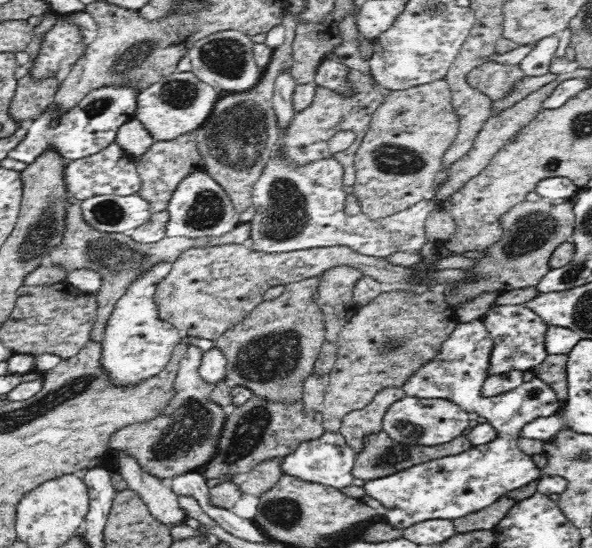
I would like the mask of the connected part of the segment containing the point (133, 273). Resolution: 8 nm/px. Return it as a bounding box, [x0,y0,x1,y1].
[50,200,251,342]

